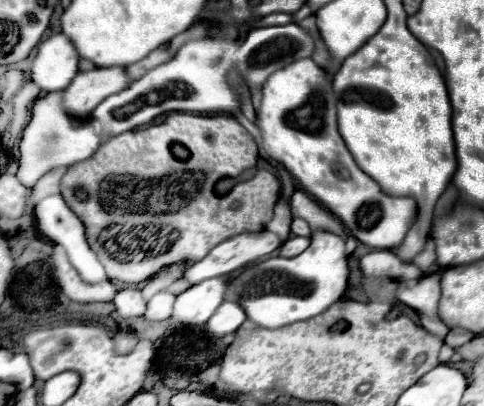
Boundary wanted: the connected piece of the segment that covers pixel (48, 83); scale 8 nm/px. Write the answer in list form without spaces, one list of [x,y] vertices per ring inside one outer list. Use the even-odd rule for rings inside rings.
[[[56,33],[38,45],[38,53],[30,65],[30,81],[42,91],[64,89],[76,73],[78,53],[66,35]]]

